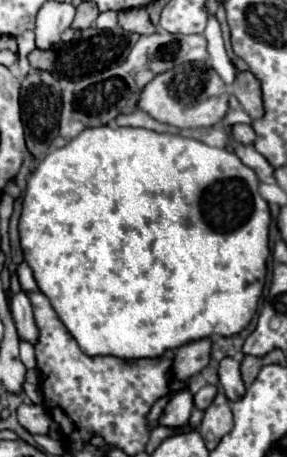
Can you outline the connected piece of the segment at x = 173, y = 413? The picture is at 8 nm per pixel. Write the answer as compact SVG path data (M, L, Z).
M180 390L164 408L160 416L160 426L184 426L190 418L194 404L192 404L192 392Z

